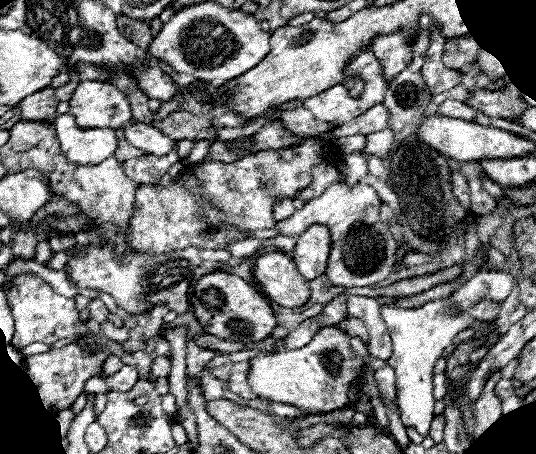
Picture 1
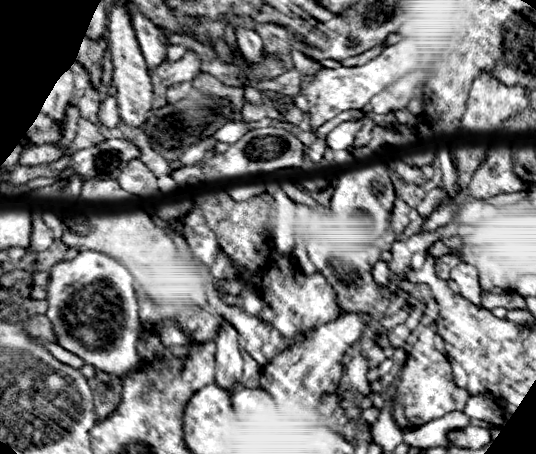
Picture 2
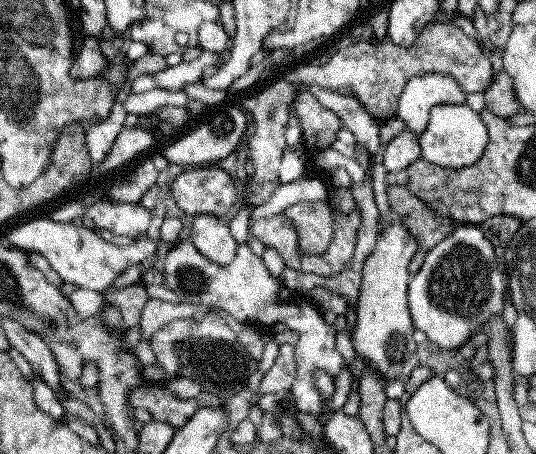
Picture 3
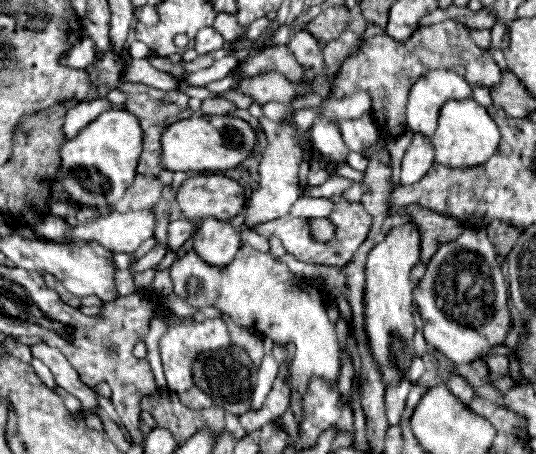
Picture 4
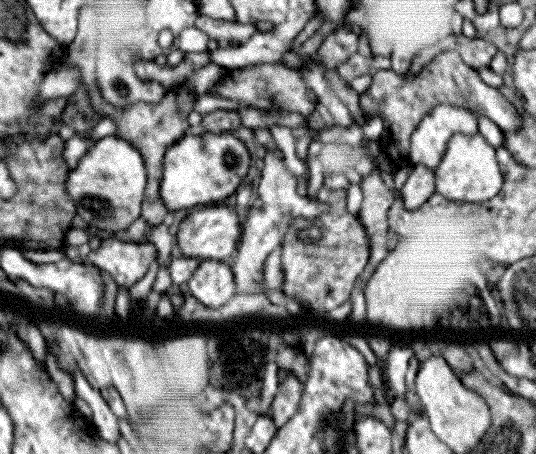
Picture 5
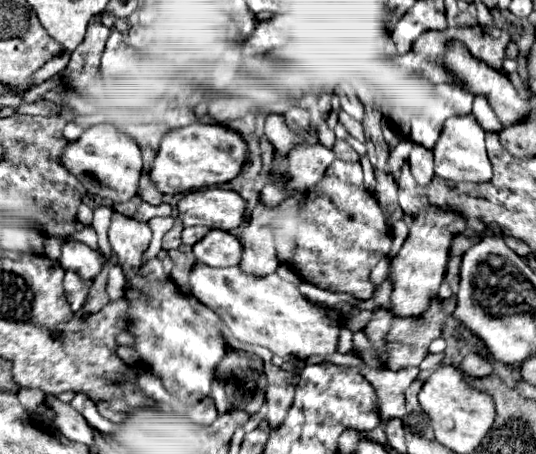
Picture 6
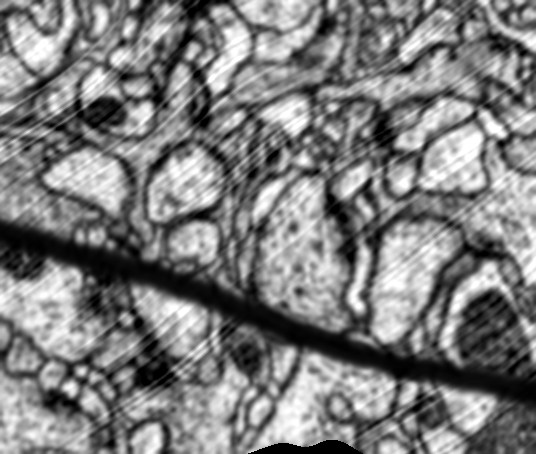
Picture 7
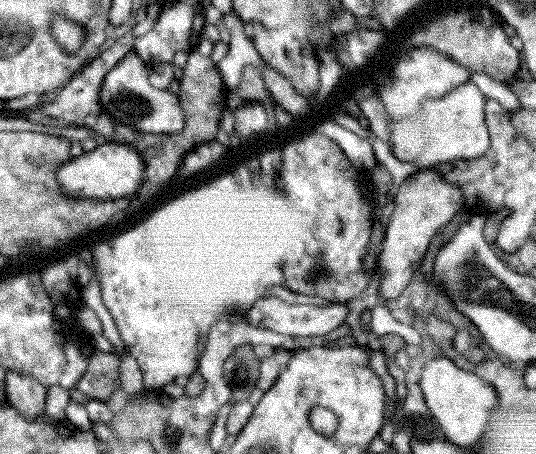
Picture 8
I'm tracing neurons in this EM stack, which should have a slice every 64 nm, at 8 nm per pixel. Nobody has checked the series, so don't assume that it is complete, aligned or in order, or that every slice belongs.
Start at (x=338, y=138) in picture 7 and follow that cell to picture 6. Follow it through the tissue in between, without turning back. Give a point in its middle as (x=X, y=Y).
(x=348, y=98)

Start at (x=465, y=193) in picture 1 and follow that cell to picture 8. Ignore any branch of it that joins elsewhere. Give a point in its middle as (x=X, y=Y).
(x=196, y=387)

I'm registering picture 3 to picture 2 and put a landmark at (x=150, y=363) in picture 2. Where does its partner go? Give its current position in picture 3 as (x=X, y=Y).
(x=451, y=213)

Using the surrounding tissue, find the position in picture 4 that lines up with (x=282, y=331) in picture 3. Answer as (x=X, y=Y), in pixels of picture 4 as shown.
(x=282, y=329)

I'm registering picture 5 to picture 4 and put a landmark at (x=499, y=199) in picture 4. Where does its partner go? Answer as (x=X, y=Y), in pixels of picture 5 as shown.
(x=489, y=235)

